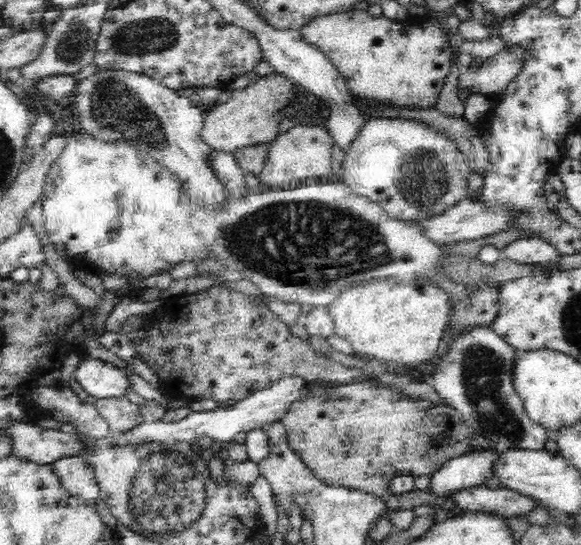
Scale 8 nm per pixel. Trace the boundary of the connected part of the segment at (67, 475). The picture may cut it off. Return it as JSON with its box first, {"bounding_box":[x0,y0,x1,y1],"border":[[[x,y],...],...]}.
{"bounding_box":[50,457,101,507],"border":[[[71,457],[62,458],[50,466],[71,496],[82,500],[86,506],[95,507],[101,495],[92,467],[88,463],[80,457]]]}

